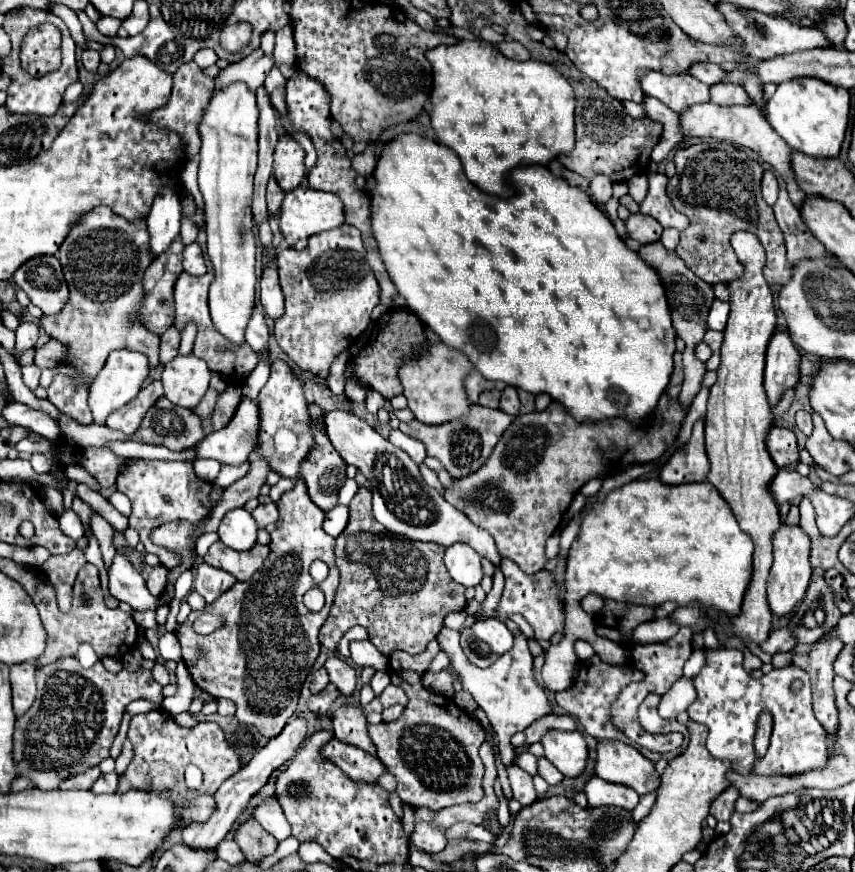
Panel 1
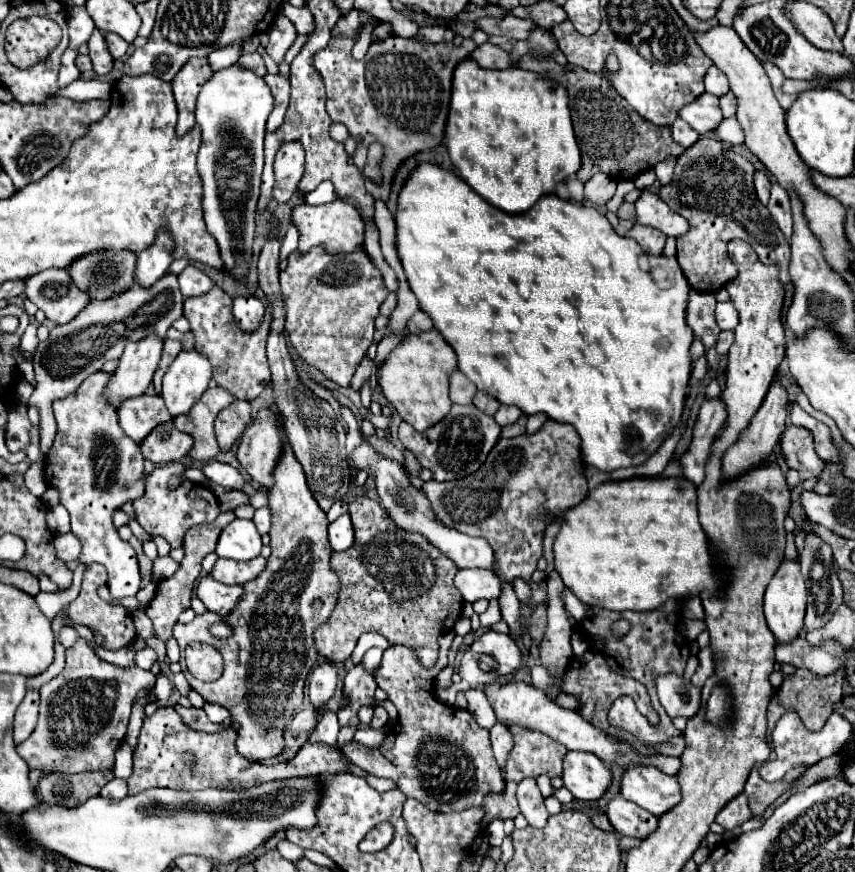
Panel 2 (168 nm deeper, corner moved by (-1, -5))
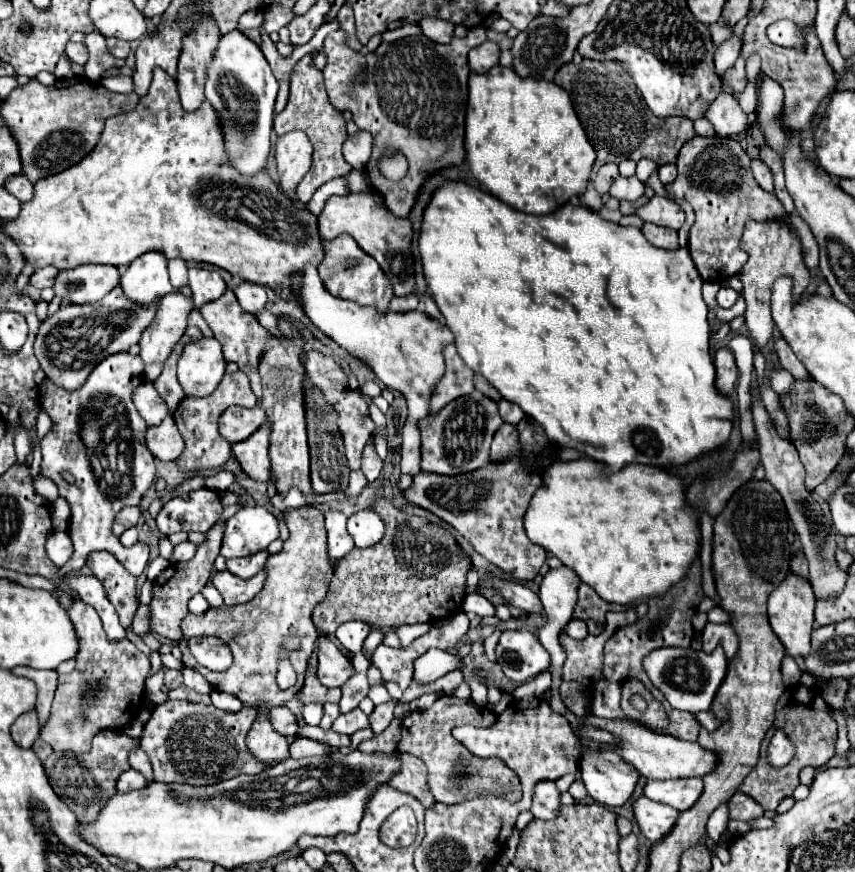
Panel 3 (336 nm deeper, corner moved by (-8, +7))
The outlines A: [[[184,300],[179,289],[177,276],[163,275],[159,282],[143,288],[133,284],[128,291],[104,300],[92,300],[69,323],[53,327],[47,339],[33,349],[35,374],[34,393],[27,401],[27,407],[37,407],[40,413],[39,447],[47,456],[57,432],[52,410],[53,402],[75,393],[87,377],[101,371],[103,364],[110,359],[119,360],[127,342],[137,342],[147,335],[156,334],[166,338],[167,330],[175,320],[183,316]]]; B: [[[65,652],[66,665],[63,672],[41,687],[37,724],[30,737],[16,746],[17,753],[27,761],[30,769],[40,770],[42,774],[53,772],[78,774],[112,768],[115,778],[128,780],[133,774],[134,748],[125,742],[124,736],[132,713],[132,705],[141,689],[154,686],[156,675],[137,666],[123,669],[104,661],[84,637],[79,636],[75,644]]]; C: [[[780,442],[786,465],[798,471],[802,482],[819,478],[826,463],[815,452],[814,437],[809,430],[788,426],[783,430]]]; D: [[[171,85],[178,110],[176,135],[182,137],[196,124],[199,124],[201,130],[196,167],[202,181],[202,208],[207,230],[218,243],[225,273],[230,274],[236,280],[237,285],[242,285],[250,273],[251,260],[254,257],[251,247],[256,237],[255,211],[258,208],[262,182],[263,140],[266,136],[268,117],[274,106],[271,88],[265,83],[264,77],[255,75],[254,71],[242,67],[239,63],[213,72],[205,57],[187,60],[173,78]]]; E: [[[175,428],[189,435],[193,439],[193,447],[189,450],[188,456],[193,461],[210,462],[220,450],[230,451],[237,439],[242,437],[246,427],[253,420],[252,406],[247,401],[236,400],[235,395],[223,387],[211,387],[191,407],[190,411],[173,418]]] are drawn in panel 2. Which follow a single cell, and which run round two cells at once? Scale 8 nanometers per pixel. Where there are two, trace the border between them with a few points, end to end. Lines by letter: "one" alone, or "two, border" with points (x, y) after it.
A: one
B: two, border (123, 739), (113, 755), (113, 767)
C: one
D: two, border (214, 72), (198, 92), (194, 113), (196, 123)
E: two, border (235, 401), (223, 408), (214, 418), (214, 437), (220, 449)

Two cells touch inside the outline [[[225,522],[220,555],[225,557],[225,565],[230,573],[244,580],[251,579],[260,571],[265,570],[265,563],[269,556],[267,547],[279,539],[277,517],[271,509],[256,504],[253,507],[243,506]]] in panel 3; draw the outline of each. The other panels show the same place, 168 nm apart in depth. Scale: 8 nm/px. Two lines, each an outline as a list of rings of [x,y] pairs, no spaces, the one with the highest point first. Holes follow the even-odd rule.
[[[243,506],[227,519],[220,555],[225,559],[247,557],[279,539],[279,525],[274,512],[267,507]]]
[[[258,551],[258,553],[247,557],[225,559],[225,565],[228,571],[236,575],[236,577],[248,580],[255,577],[260,571],[265,570],[268,556],[269,551]]]

